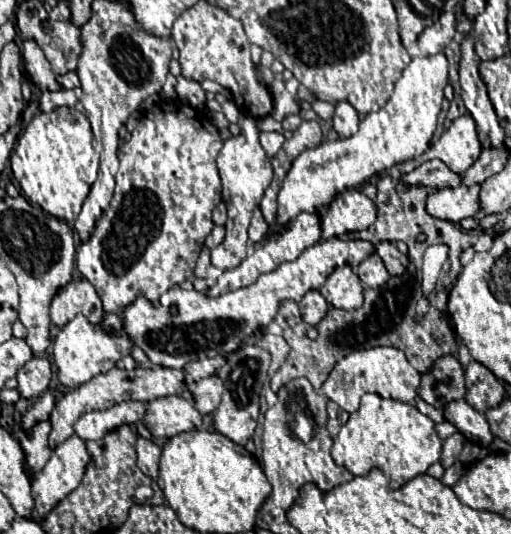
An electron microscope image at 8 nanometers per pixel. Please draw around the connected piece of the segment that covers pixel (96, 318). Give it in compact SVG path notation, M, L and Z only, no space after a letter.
M71 280L51 300L51 322L55 326L63 326L71 322L75 316L83 314L91 324L101 326L103 322L103 302L99 300L99 294L95 292L95 286L81 280Z

